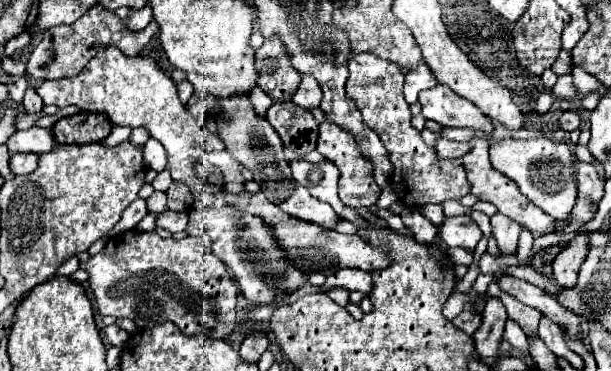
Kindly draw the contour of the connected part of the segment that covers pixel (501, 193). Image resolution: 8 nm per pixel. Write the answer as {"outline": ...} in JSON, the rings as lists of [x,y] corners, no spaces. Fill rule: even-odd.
{"outline":[[[472,138],[474,150],[468,152],[466,156],[462,156],[464,160],[464,168],[468,174],[468,180],[472,184],[472,194],[478,200],[486,200],[492,202],[500,214],[512,218],[514,222],[520,222],[520,226],[528,228],[532,234],[542,236],[542,234],[552,234],[556,232],[556,220],[552,216],[548,216],[546,212],[542,212],[540,208],[536,208],[532,202],[528,202],[528,198],[516,188],[516,184],[512,184],[512,180],[500,176],[500,172],[496,172],[488,160],[488,142],[484,138]]]}

